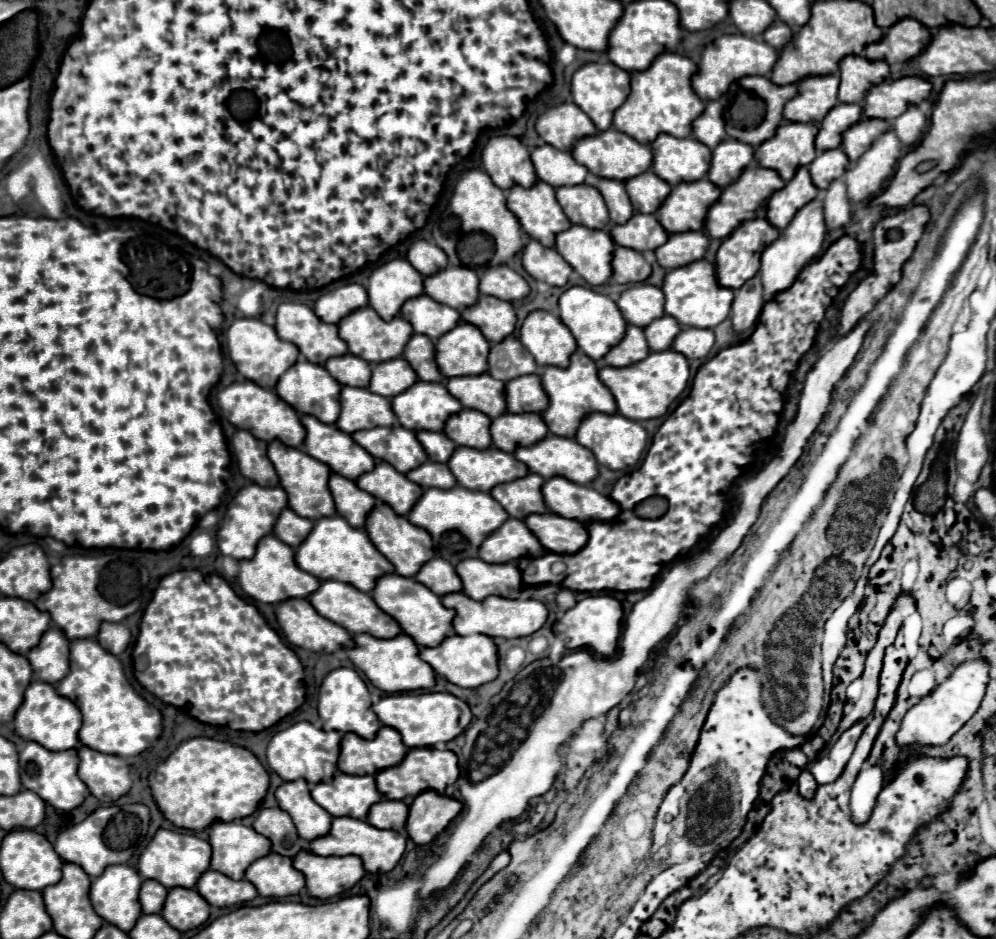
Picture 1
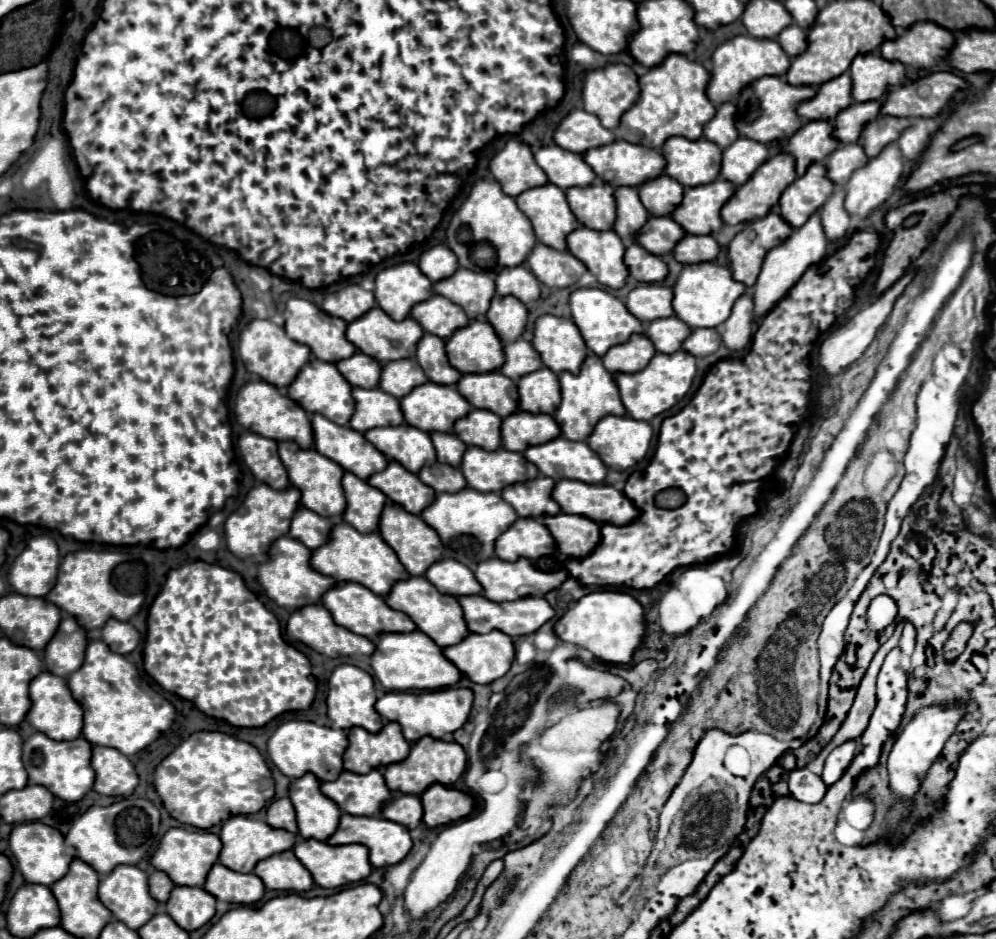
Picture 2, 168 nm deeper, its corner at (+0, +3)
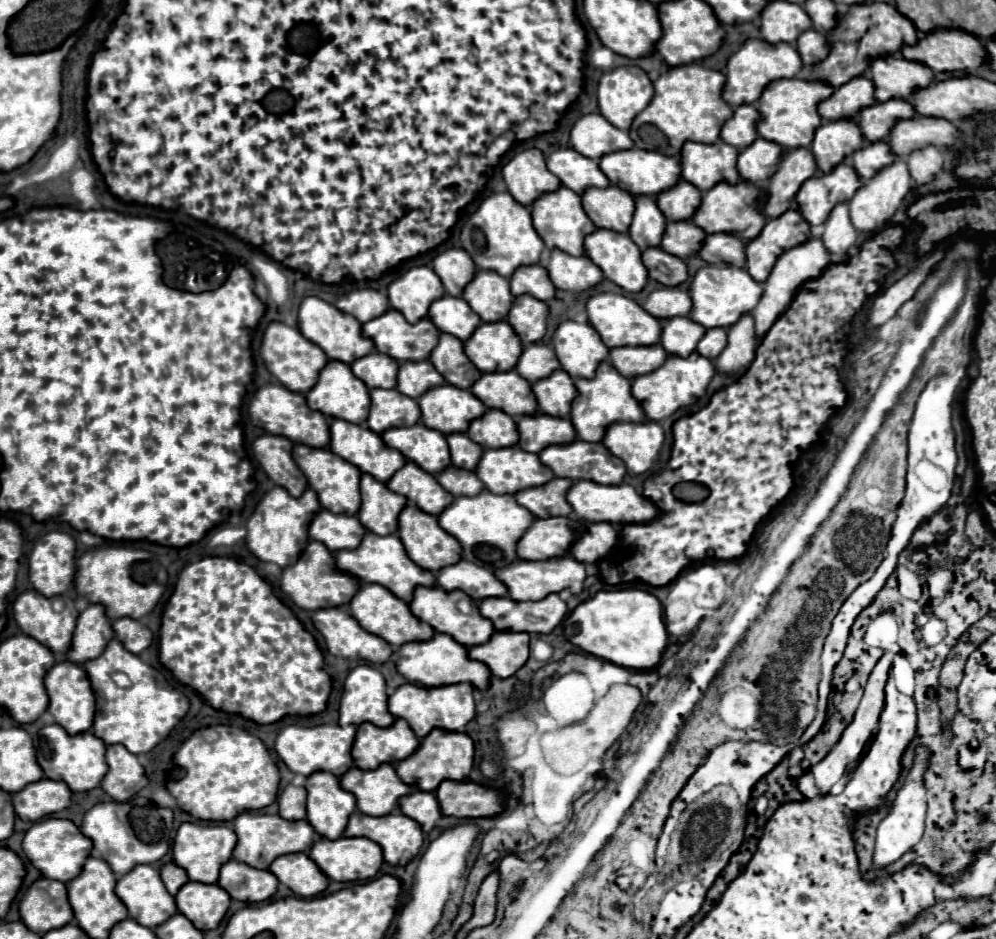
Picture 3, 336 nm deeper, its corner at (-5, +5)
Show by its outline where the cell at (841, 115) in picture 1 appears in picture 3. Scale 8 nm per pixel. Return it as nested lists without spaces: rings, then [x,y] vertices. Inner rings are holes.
[[[891,99],[885,103],[875,103],[871,107],[861,109],[857,123],[865,135],[867,141],[883,141],[885,135],[889,135],[889,127],[897,123],[897,119],[913,119],[917,111],[913,111],[911,101],[903,99]]]

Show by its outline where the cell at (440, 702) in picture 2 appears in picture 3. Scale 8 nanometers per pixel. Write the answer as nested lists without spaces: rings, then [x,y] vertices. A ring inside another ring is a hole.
[[[405,683],[389,697],[389,711],[393,717],[405,719],[419,739],[423,739],[425,735],[429,735],[431,729],[437,727],[447,731],[465,731],[465,725],[475,717],[473,687],[469,683],[441,685],[441,687],[421,687]]]

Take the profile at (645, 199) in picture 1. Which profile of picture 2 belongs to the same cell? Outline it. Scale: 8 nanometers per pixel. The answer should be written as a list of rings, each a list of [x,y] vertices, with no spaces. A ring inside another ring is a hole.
[[[660,175],[642,183],[638,187],[638,195],[650,215],[670,215],[672,209],[680,203],[682,185],[668,175]]]

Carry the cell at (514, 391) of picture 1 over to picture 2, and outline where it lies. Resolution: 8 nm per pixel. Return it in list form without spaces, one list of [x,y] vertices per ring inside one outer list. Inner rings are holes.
[[[548,367],[520,377],[516,385],[522,411],[552,415],[556,405],[560,405],[560,385],[556,381],[556,373],[552,373]]]

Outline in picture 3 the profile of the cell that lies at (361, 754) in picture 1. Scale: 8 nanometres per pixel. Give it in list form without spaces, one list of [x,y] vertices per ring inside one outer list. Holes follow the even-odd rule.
[[[395,719],[391,727],[375,727],[363,723],[357,729],[353,745],[353,763],[359,769],[377,769],[381,763],[397,763],[407,759],[419,747],[417,735],[413,735],[405,719]]]

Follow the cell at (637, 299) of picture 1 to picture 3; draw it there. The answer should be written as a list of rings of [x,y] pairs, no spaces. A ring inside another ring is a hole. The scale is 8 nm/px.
[[[665,287],[653,291],[643,309],[657,319],[671,319],[671,317],[687,317],[689,315],[689,293],[681,291],[679,287]]]

